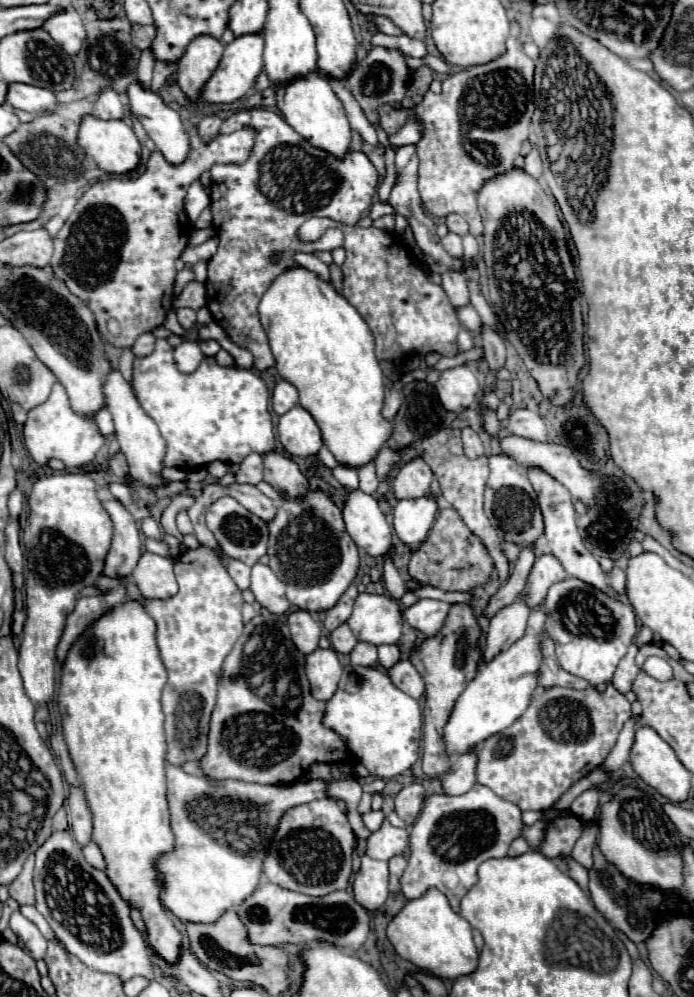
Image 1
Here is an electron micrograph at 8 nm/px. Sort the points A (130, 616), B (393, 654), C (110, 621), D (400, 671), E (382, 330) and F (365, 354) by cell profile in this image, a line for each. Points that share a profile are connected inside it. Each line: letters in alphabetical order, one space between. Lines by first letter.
A C
B
D
E
F

